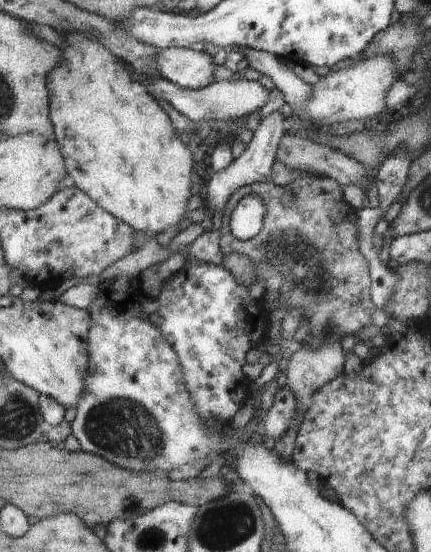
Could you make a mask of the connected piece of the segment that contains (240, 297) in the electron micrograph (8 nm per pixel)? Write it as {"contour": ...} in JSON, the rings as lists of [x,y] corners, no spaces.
{"contour":[[[185,258],[182,268],[166,279],[161,288],[159,309],[156,311],[155,322],[160,326],[161,334],[172,344],[180,357],[180,366],[184,371],[188,394],[196,403],[197,410],[205,423],[213,422],[229,424],[229,420],[237,414],[247,398],[247,390],[252,381],[243,374],[245,354],[251,348],[259,349],[261,343],[270,335],[270,313],[263,298],[251,300],[247,290],[237,286],[235,278],[221,268],[221,265],[207,265]]]}

